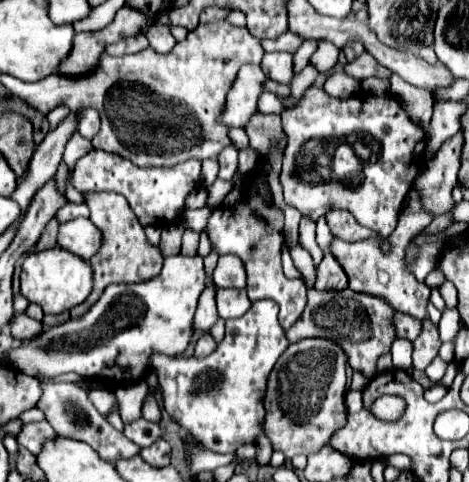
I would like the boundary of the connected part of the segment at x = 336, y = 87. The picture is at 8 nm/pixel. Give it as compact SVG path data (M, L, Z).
M333 72L333 74L327 76L323 88L325 88L329 94L337 96L337 98L339 98L339 96L347 98L347 96L355 96L355 94L361 92L361 80L355 80L355 78L351 78L351 76L347 76L345 72Z

